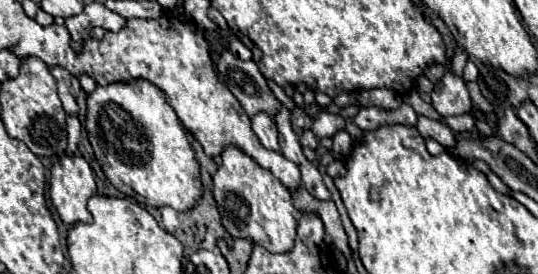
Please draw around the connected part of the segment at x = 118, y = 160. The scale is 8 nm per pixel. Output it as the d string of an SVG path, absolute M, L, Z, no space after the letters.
M128 80L114 82L106 86L96 86L92 94L88 94L88 110L86 110L86 132L92 144L94 156L100 162L106 178L126 196L138 194L144 204L150 206L172 206L178 212L190 210L196 200L202 196L200 184L200 166L196 162L194 150L190 146L190 136L176 112L166 102L164 94L150 84L148 80Z

